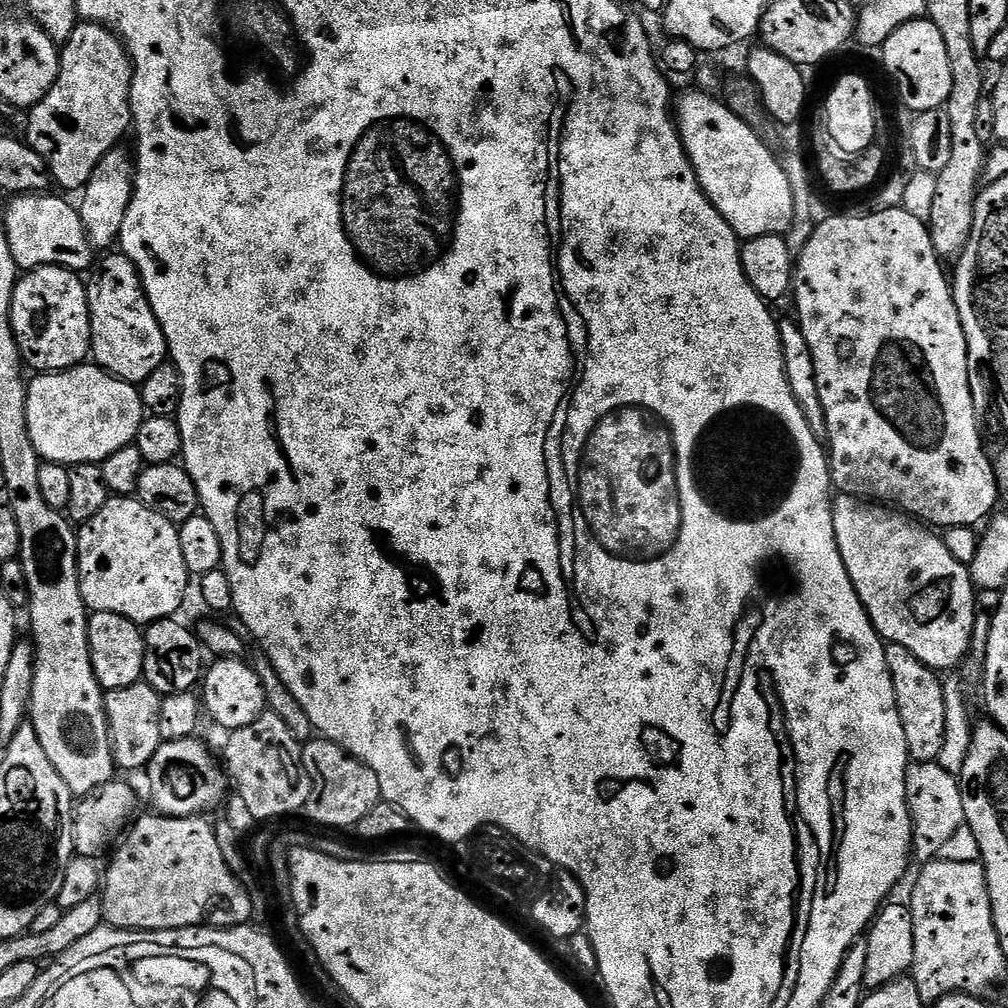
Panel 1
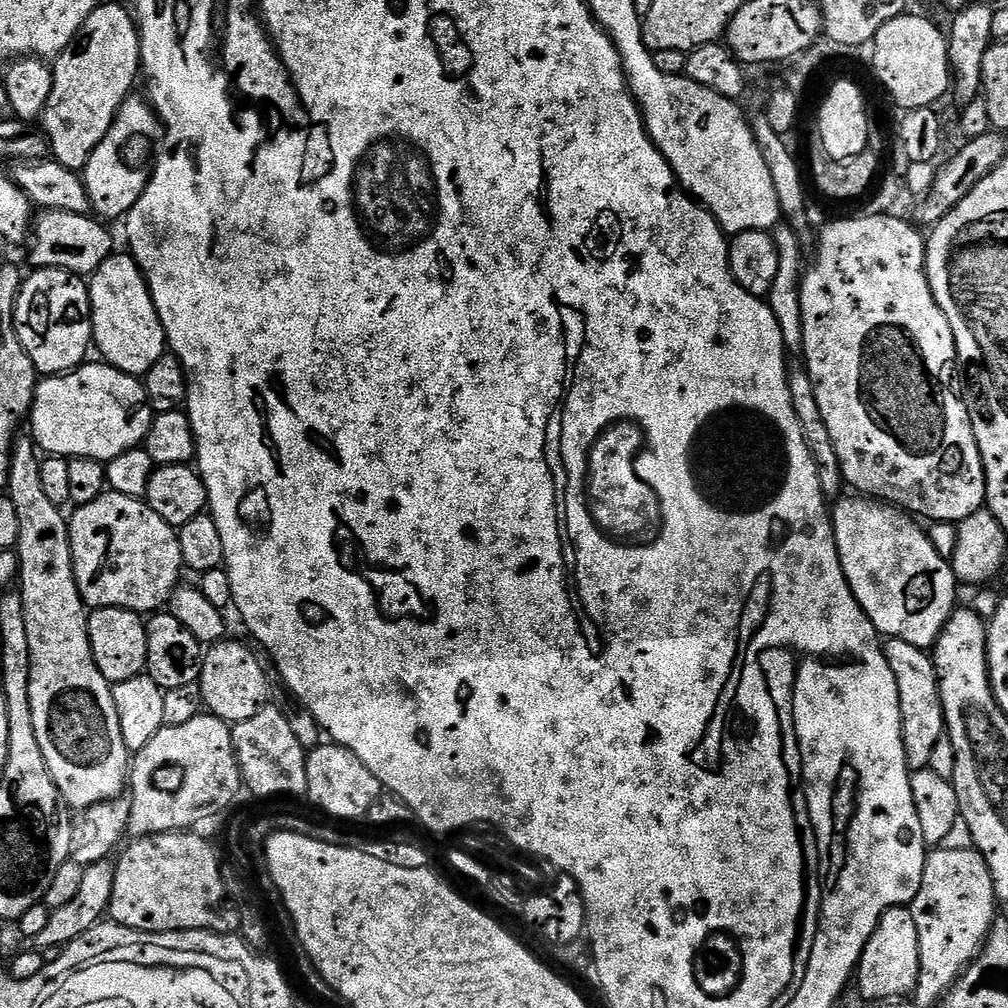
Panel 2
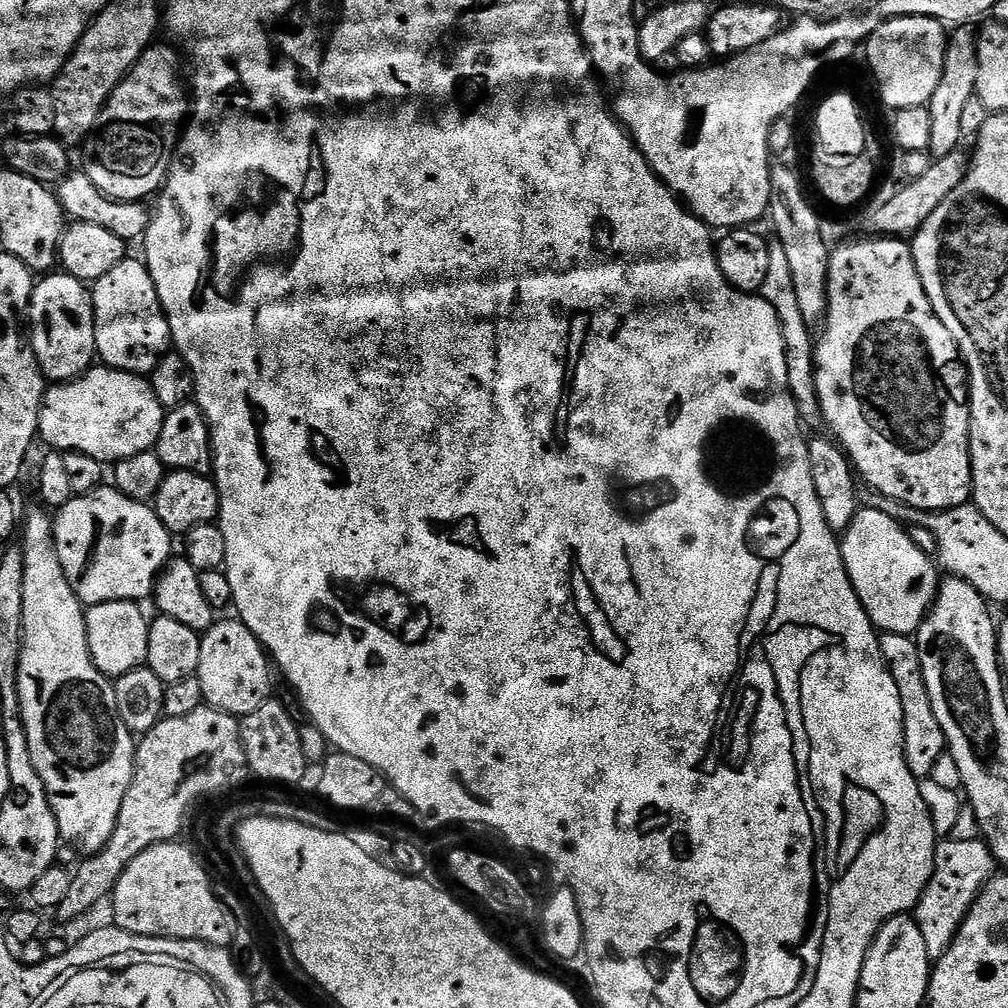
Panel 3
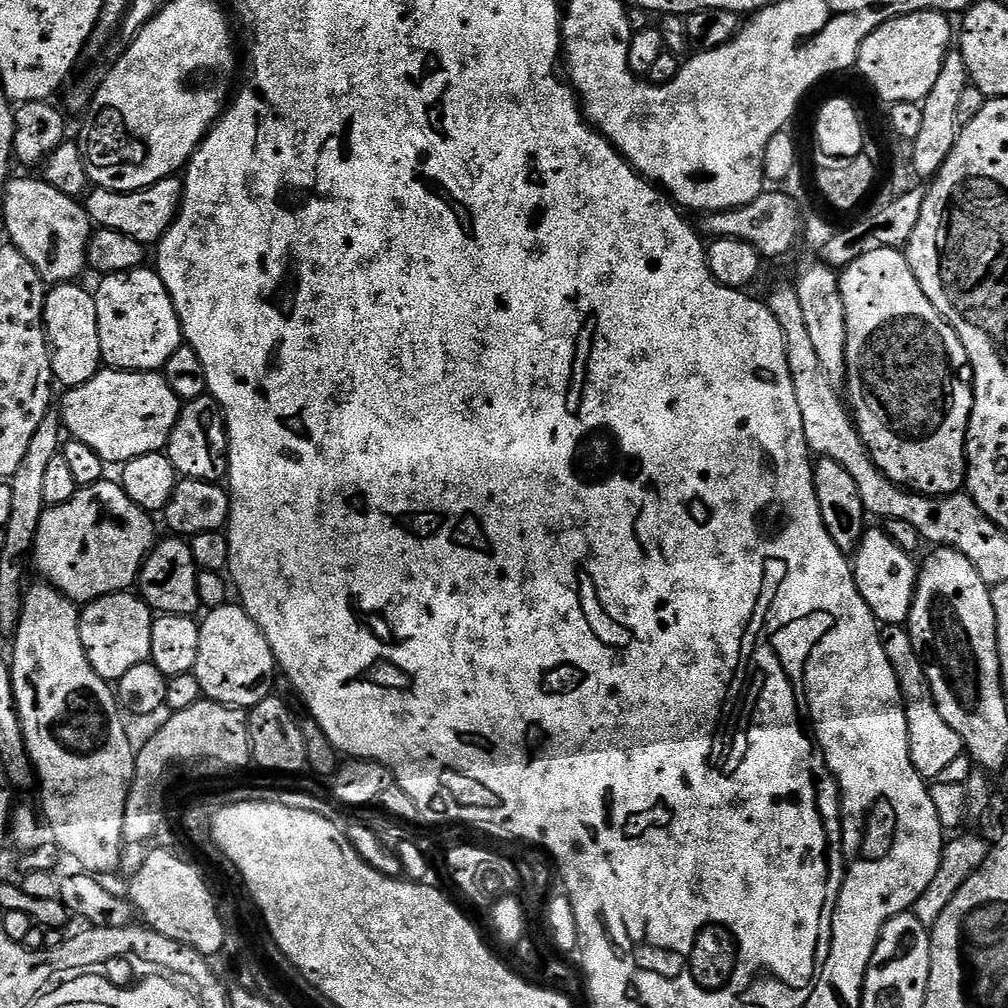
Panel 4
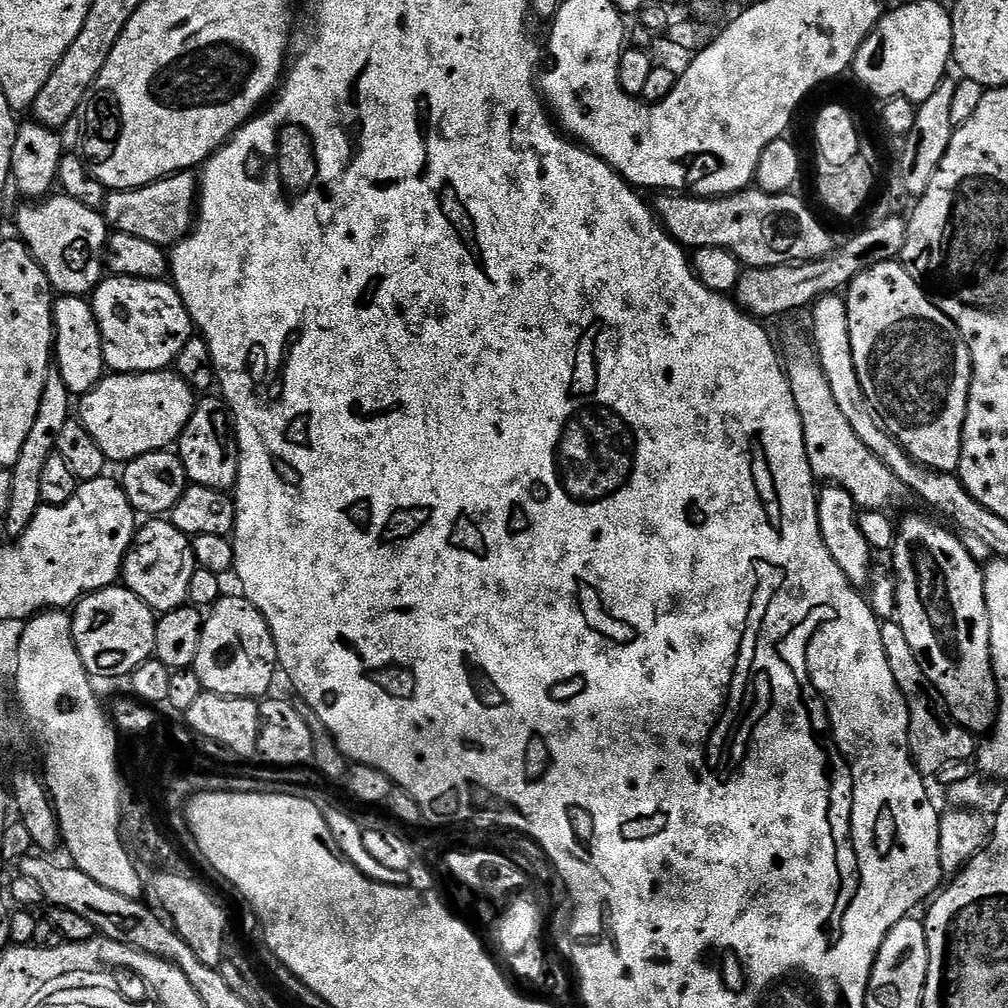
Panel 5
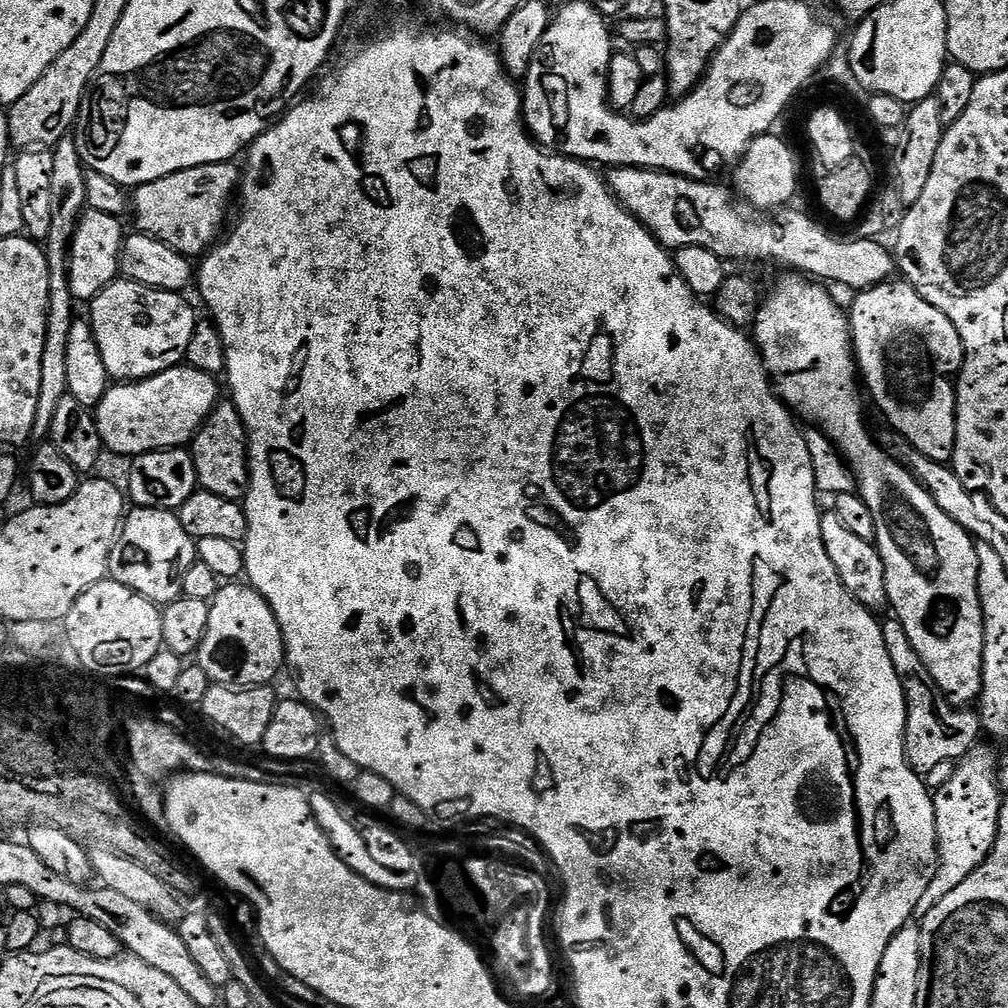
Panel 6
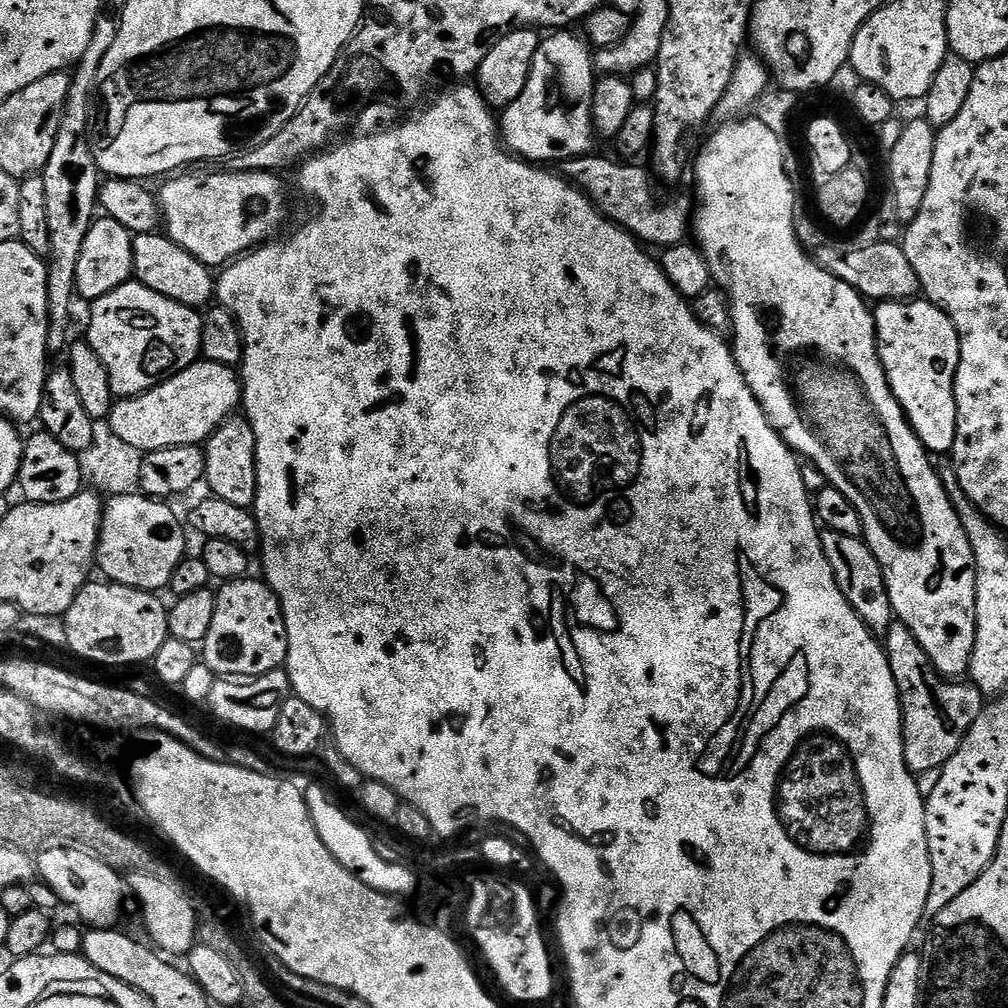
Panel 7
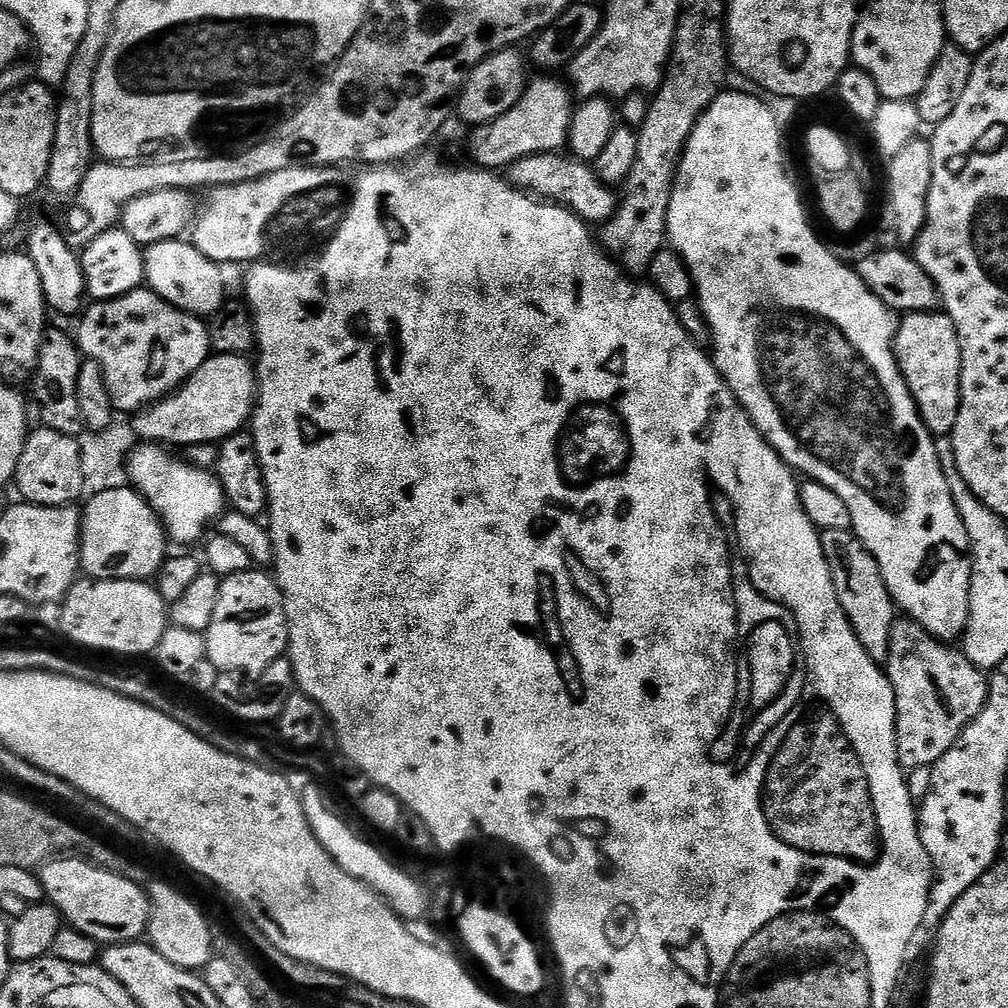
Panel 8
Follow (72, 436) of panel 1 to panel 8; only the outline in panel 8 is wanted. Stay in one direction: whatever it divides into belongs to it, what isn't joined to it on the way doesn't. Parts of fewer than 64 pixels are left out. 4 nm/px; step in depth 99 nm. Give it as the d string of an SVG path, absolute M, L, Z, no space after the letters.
M212 354L175 392L135 413L131 421L137 437L161 446L216 444L241 431L251 421L258 399L258 381L248 356Z

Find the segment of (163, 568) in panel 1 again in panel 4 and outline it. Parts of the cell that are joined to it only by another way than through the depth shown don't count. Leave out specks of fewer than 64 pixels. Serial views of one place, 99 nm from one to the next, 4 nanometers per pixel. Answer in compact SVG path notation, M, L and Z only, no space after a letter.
M111 479L80 488L70 502L45 507L36 535L35 571L37 568L47 583L74 602L127 592L139 581L140 568L157 543L152 520Z

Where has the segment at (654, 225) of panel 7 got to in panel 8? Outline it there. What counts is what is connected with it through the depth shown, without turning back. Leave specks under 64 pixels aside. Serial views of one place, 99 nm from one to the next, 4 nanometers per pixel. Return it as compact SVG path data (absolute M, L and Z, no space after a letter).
M543 152L522 158L507 169L506 176L516 189L541 201L569 208L578 219L589 226L605 224L616 212L617 193L612 193L615 191L596 177L595 167L591 163L569 158L560 152Z

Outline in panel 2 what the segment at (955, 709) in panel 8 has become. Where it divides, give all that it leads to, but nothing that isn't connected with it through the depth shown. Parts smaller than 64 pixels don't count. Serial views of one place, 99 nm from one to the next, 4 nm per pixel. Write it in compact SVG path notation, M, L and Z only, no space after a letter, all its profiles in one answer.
M888 638L883 641L882 647L886 662L890 662L890 670L894 670L894 678L898 682L898 706L902 714L902 738L908 767L912 770L927 768L938 740L946 735L936 664L925 649L910 646L910 642Z

